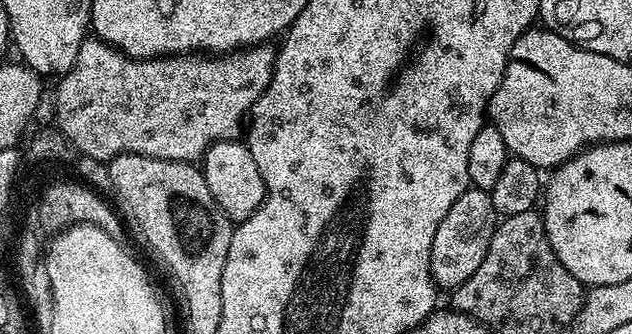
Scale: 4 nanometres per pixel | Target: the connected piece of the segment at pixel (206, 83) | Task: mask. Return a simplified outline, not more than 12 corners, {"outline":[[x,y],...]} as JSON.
{"outline":[[86,37],[55,126],[78,155],[200,163],[274,47],[132,58]]}

